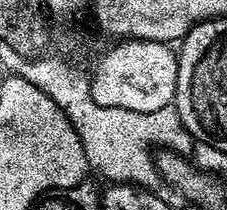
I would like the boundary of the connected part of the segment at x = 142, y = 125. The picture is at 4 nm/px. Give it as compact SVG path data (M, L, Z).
M74 80L74 88L70 88L70 92L74 92L74 100L70 100L70 115L67 118L78 129L89 167L94 172L98 171L100 175L107 176L110 182L153 189L153 184L160 180L160 173L152 152L150 156L150 148L173 154L186 154L191 151L190 132L184 122L180 122L178 112L172 106L151 113L105 108L93 101L90 90L82 89L82 80Z

